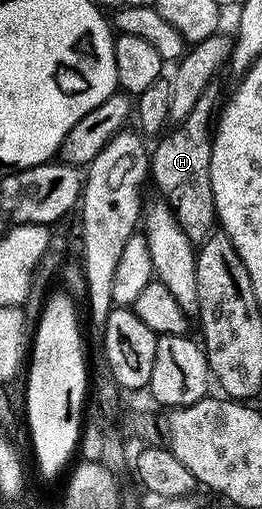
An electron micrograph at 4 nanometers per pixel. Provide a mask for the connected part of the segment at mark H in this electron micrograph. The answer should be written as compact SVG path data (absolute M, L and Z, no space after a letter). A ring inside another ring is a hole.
M213 82L210 86L206 86L206 90L202 90L201 96L198 97L194 110L190 110L190 114L185 120L179 121L175 125L176 128L165 131L159 137L157 148L153 147L150 152L150 180L156 183L156 188L163 201L172 208L172 212L176 215L178 223L181 224L182 230L189 236L193 242L202 242L213 231L214 225L217 223L216 207L214 206L214 198L212 197L212 187L210 186L210 158L212 157L212 140L208 136L208 123L212 120L212 111L216 108L216 103L220 100L219 83Z

